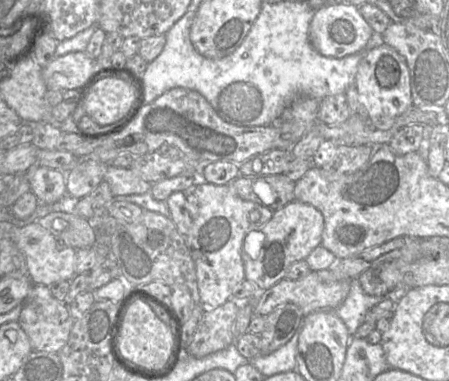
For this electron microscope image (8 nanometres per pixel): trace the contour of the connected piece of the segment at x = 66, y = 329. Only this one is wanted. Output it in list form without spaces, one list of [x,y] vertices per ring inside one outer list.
[[[32,284],[23,302],[18,323],[27,334],[34,351],[58,353],[68,341],[74,319],[68,305],[54,298],[48,286]]]

